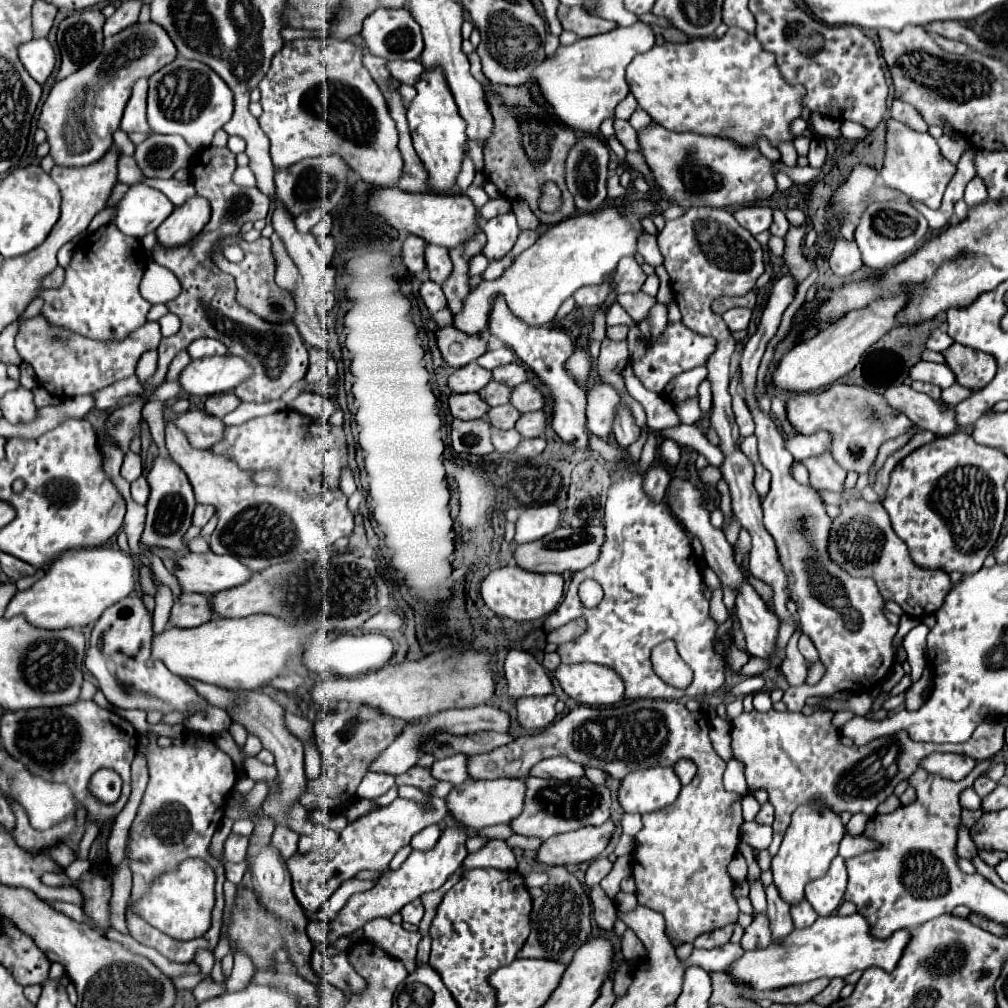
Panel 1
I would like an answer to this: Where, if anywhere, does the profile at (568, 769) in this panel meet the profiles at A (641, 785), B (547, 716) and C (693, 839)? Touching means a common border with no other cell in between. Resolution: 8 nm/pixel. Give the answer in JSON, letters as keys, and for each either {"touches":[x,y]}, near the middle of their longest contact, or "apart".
{"A":"apart","B":"apart","C":{"touches":[553,757]}}

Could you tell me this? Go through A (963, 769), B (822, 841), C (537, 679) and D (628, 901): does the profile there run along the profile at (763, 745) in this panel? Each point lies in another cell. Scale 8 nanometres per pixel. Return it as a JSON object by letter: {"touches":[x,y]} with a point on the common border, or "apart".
{"A":{"touches":[948,752]},"B":{"touches":[795,809]},"C":"apart","D":"apart"}

